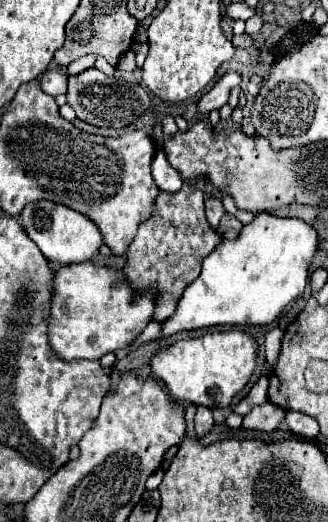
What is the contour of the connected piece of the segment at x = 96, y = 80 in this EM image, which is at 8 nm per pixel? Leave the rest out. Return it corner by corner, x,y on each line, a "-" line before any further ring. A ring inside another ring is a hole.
90,68
88,72
82,72
78,76
68,78
68,104
76,110
76,118
104,128
124,128
138,120
140,114
144,114
150,106
150,96
146,88
142,88
136,82
126,82
122,78
106,76
100,70
-
84,74
90,74
90,80
86,80

